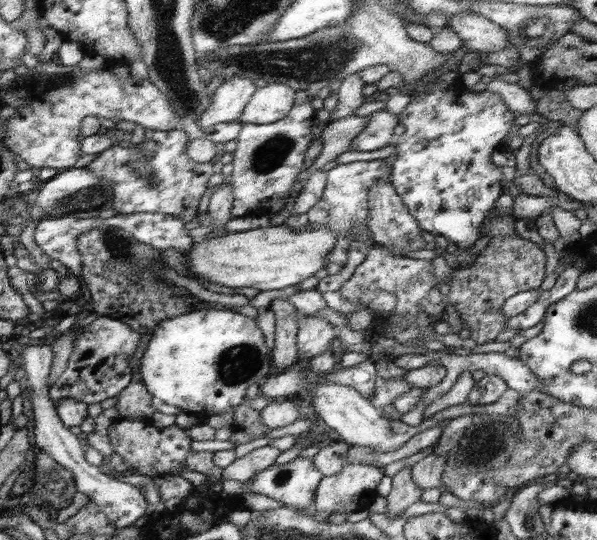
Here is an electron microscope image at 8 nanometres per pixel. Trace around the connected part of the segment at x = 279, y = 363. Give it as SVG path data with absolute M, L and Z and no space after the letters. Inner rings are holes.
M282 298L272 300L268 308L275 315L275 344L271 352L273 372L282 373L298 362L297 320L303 317L303 313L287 299Z

